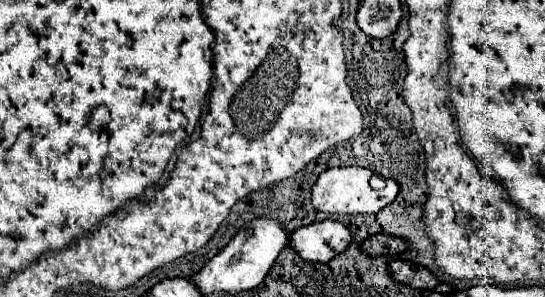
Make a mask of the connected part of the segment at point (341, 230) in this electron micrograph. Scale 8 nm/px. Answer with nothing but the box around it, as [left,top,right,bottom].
[289,221,351,263]

